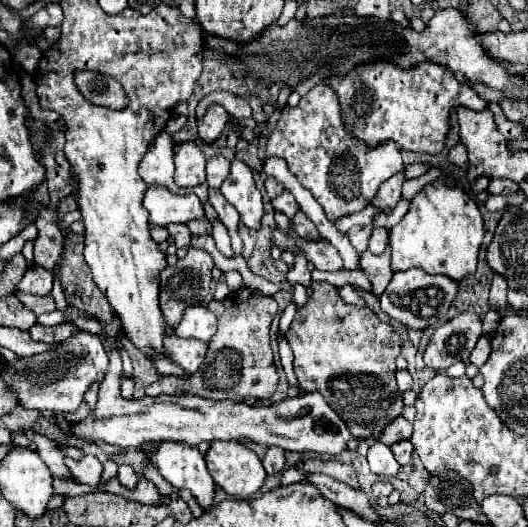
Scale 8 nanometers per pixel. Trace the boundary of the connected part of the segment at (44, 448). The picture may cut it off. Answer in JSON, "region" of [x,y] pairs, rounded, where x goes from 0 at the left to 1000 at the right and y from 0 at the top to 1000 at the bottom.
{"region":[[[51,812],[44,820],[51,827],[51,835],[70,843],[70,858],[78,871],[89,880],[100,905],[125,907],[138,913],[133,892],[121,879],[121,863],[108,852],[102,839],[87,827],[66,820],[63,812]]]}

